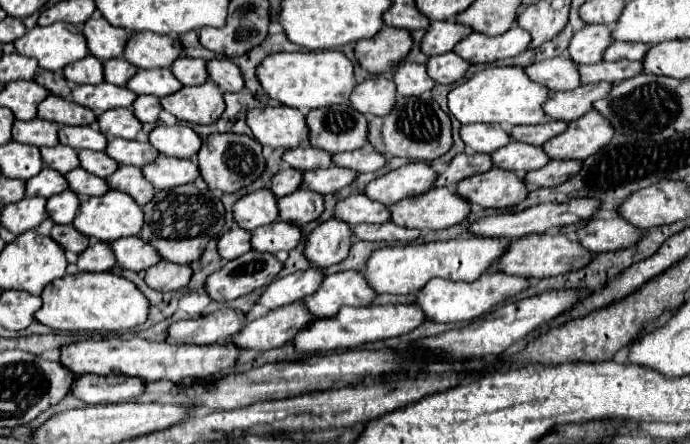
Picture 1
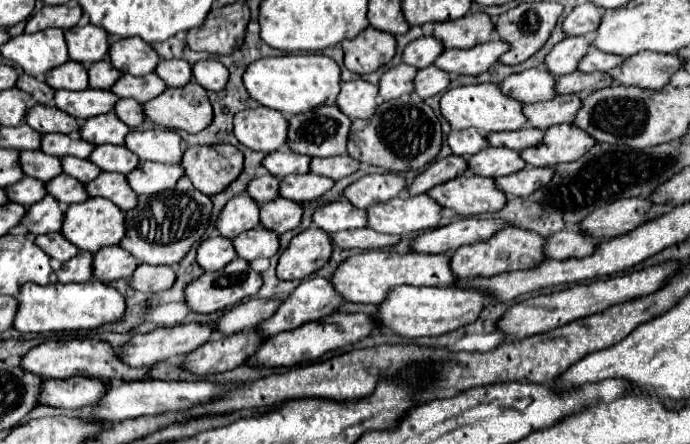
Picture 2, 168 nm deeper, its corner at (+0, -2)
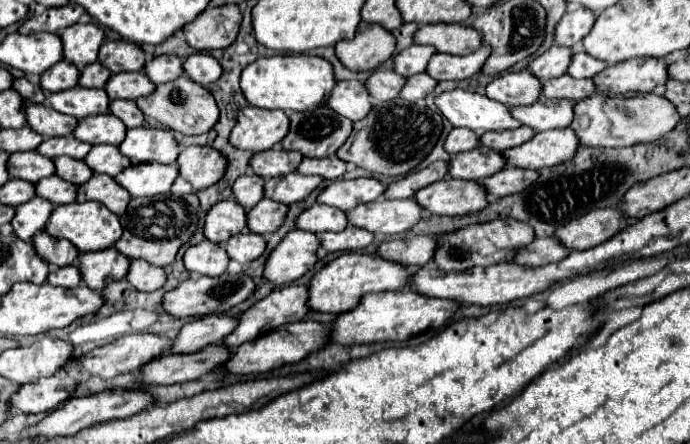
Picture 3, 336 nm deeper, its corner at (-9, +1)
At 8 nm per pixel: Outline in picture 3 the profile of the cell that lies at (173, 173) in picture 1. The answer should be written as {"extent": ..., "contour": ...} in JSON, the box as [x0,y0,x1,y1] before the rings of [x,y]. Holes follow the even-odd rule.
{"extent":[114,163,178,197],"contour":[[[138,163],[124,169],[114,179],[130,191],[132,197],[154,197],[168,193],[178,177],[178,165]]]}

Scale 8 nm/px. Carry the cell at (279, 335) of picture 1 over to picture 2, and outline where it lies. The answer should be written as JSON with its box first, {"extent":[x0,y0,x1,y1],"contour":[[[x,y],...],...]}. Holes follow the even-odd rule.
{"extent":[181,332,263,376],"contour":[[[239,332],[233,336],[221,336],[219,340],[209,340],[207,344],[195,348],[187,354],[181,368],[195,376],[209,376],[233,370],[241,366],[263,342],[257,332]]]}

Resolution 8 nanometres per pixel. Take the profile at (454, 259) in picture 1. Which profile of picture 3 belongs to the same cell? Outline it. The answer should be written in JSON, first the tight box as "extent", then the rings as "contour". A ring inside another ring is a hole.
{"extent":[310,253,412,313],"contour":[[[344,253],[330,261],[322,271],[314,275],[310,281],[310,309],[324,313],[344,313],[360,305],[366,293],[378,293],[388,289],[404,289],[408,287],[412,275],[408,267],[396,261],[386,261],[378,255],[368,253]]]}

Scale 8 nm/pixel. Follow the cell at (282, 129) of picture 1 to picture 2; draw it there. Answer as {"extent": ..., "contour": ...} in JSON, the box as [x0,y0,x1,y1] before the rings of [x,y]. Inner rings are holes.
{"extent":[233,106,287,154],"contour":[[[265,106],[237,112],[233,118],[235,138],[243,146],[265,154],[285,148],[287,128],[287,118],[281,112],[269,110]]]}

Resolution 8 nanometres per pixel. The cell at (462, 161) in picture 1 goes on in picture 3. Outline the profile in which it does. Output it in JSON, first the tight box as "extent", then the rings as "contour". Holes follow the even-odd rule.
{"extent":[384,161,448,199],"contour":[[[436,161],[416,173],[408,173],[404,179],[394,181],[388,185],[384,197],[386,199],[406,199],[406,197],[414,197],[420,189],[444,179],[448,175],[448,161]]]}

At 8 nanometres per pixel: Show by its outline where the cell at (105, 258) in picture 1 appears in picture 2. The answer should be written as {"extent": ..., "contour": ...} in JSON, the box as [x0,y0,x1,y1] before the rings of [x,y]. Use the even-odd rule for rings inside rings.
{"extent":[57,252,91,284],"contour":[[[85,252],[81,256],[75,256],[67,262],[63,262],[63,266],[57,270],[57,280],[67,284],[67,282],[87,282],[91,280],[91,254]]]}

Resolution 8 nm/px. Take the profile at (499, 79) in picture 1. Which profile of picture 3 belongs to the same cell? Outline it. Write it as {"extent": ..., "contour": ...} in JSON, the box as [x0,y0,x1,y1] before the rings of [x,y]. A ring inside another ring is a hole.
{"extent":[434,89,522,135],"contour":[[[454,89],[438,95],[434,103],[454,127],[474,129],[474,133],[478,135],[486,131],[516,129],[522,125],[518,119],[512,117],[506,105],[480,93]]]}

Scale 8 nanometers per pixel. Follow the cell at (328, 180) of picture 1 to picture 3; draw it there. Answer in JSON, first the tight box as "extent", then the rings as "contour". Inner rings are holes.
{"extent":[264,173,324,205],"contour":[[[288,173],[284,177],[268,179],[264,185],[264,195],[274,201],[292,205],[292,203],[302,201],[306,195],[310,195],[322,181],[324,181],[324,177],[320,177],[320,175]]]}

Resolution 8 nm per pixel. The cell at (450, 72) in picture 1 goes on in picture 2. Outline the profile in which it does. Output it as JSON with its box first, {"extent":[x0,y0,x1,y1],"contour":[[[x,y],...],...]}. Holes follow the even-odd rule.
{"extent":[411,66,449,100],"contour":[[[427,66],[417,72],[415,90],[411,94],[425,100],[429,96],[435,96],[435,94],[447,90],[447,86],[449,86],[449,74],[445,70],[435,68],[435,66]]]}

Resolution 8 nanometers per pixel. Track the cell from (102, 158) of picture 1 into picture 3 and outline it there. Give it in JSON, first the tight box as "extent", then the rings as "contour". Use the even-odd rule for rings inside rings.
{"extent":[54,157,94,185],"contour":[[[56,157],[54,163],[56,163],[56,175],[60,175],[62,179],[68,179],[76,185],[86,183],[94,175],[94,171],[84,161],[78,161],[72,157]]]}

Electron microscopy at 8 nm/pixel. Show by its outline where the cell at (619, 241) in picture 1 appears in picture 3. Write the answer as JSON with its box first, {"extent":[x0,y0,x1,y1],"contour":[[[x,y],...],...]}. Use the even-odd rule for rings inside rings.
{"extent":[514,237,570,267],"contour":[[[546,237],[546,239],[534,239],[532,245],[528,245],[528,249],[522,249],[520,253],[516,253],[514,261],[518,265],[538,267],[538,265],[562,261],[568,255],[570,255],[570,249],[564,247],[556,237]]]}

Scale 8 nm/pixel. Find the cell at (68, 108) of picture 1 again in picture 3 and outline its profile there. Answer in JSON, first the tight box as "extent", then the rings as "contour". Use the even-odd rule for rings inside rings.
{"extent":[26,103,78,137],"contour":[[[44,103],[28,105],[26,107],[26,121],[36,133],[40,133],[44,137],[70,135],[78,125],[76,117],[58,113],[54,109],[50,109],[50,105],[44,105]]]}

